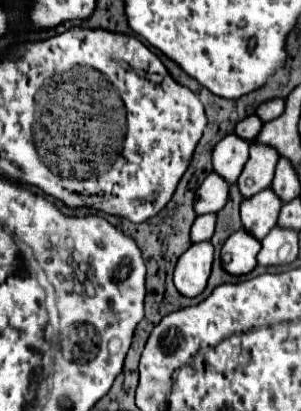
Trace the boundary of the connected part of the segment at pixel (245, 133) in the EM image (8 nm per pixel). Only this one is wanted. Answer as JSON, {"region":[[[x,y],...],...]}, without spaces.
{"region":[[[251,115],[251,117],[245,117],[245,119],[235,127],[233,133],[237,133],[237,137],[241,137],[241,139],[245,139],[245,141],[251,141],[251,139],[257,137],[257,133],[261,131],[261,127],[263,127],[263,123],[259,121],[259,117]]]}

